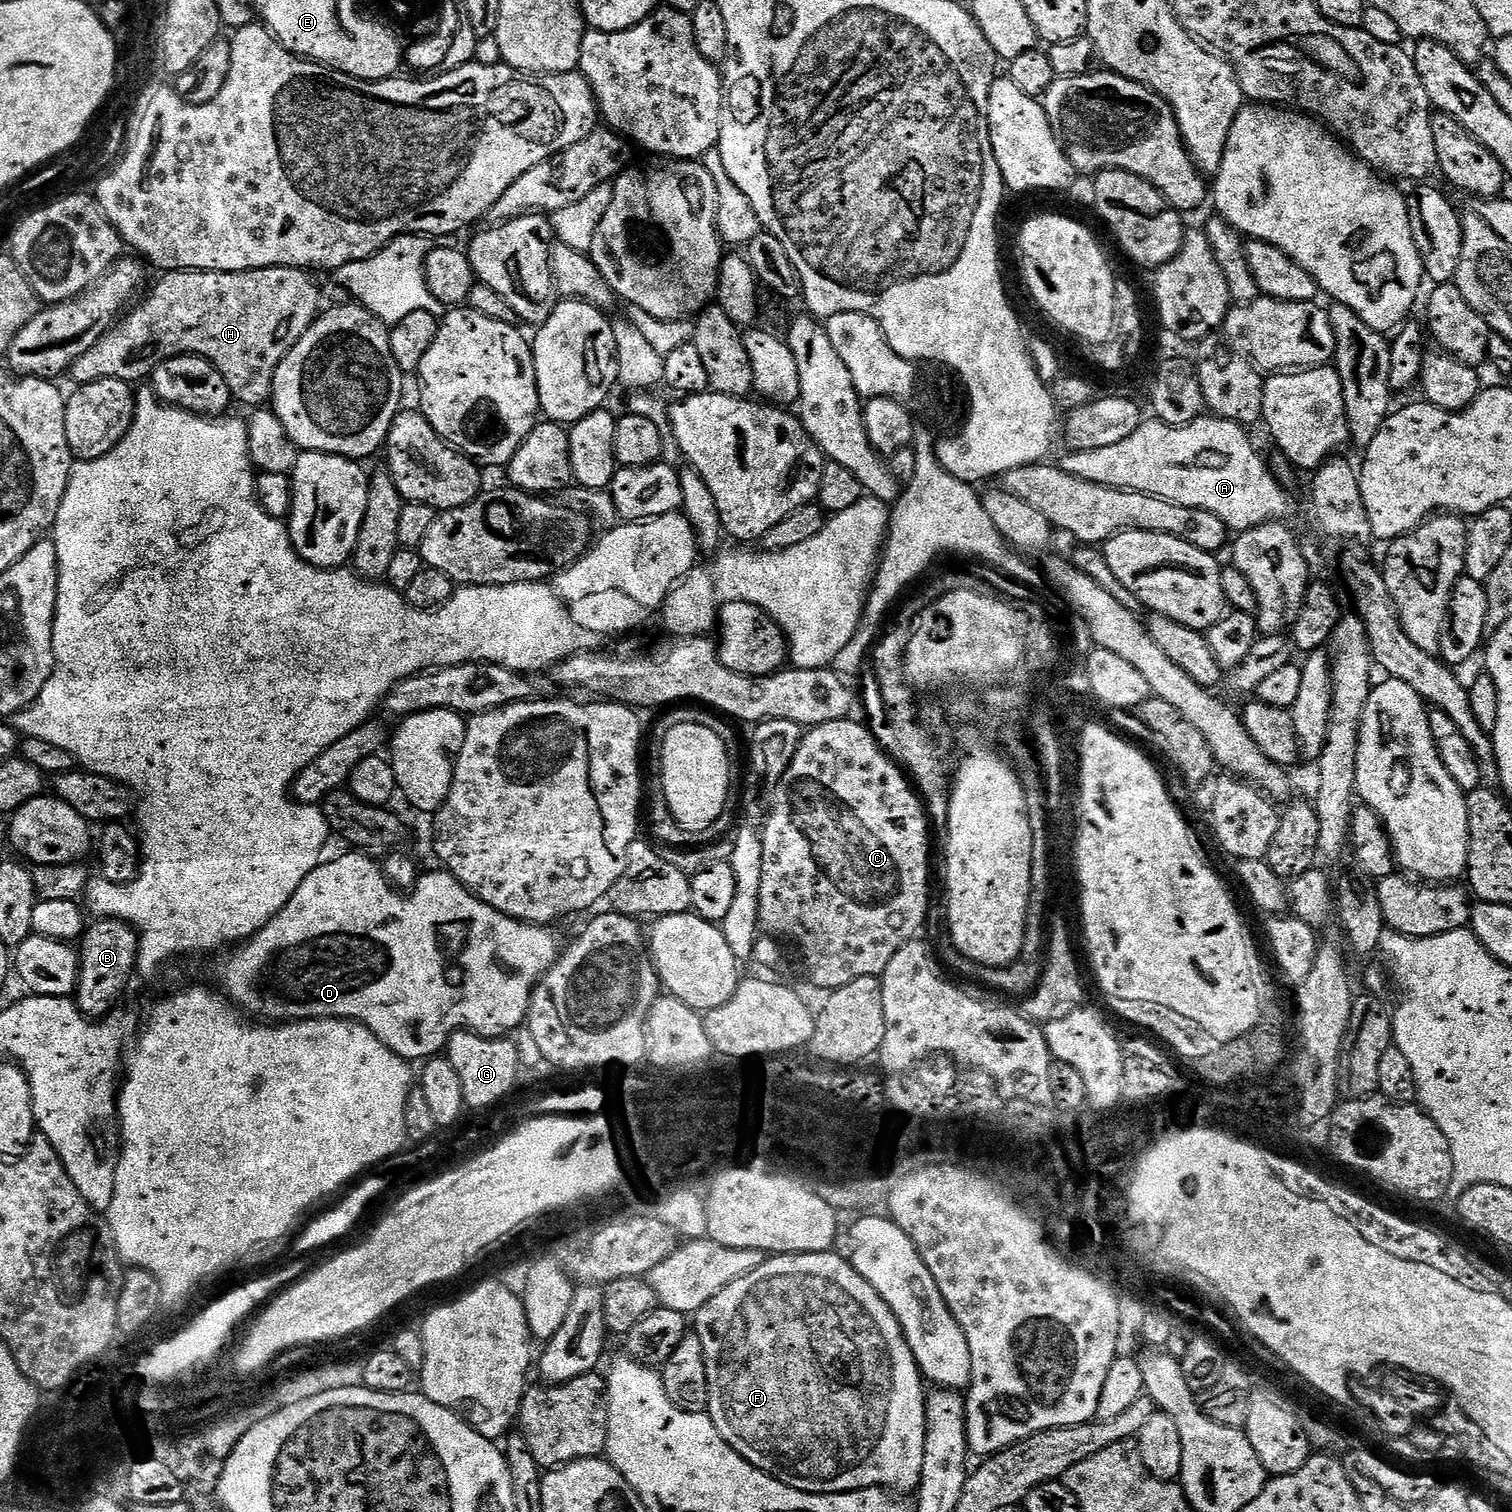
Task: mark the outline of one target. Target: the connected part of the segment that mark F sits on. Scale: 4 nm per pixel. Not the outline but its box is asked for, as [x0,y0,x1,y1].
[694,1250,926,1494]

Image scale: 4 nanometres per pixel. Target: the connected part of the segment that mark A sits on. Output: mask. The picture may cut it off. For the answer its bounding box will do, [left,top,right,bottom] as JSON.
[1058,414,1288,533]

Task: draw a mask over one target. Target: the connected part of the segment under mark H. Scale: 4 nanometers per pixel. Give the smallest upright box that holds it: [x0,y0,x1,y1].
[70,268,322,409]

